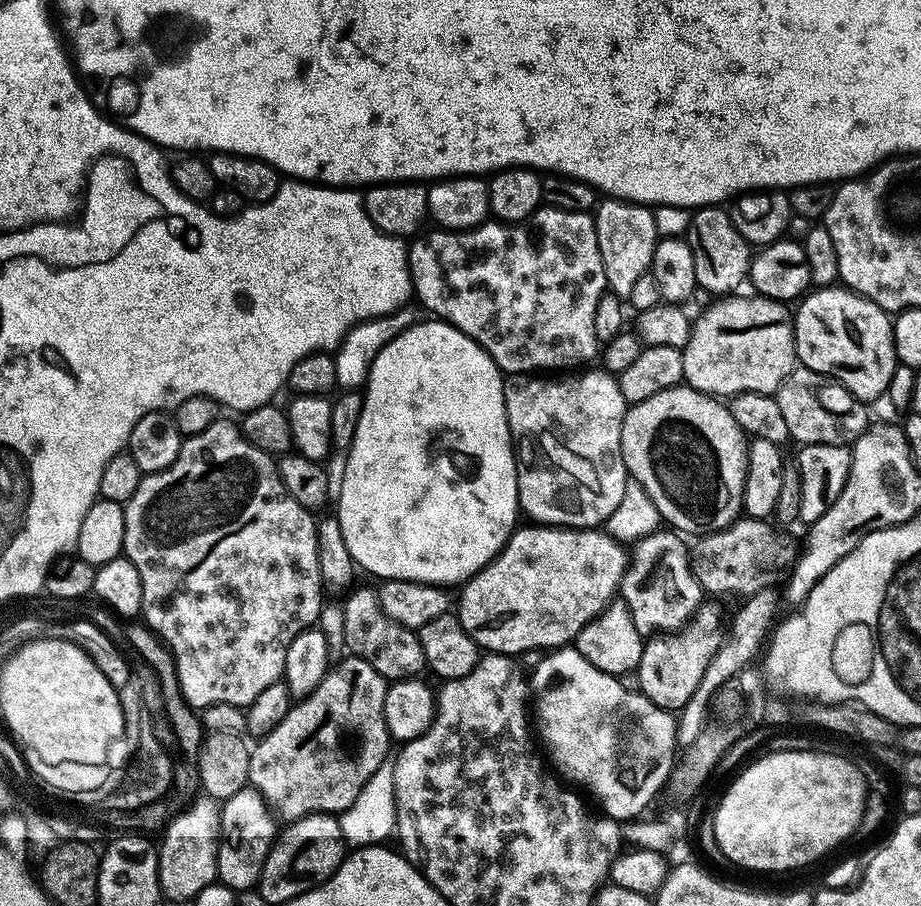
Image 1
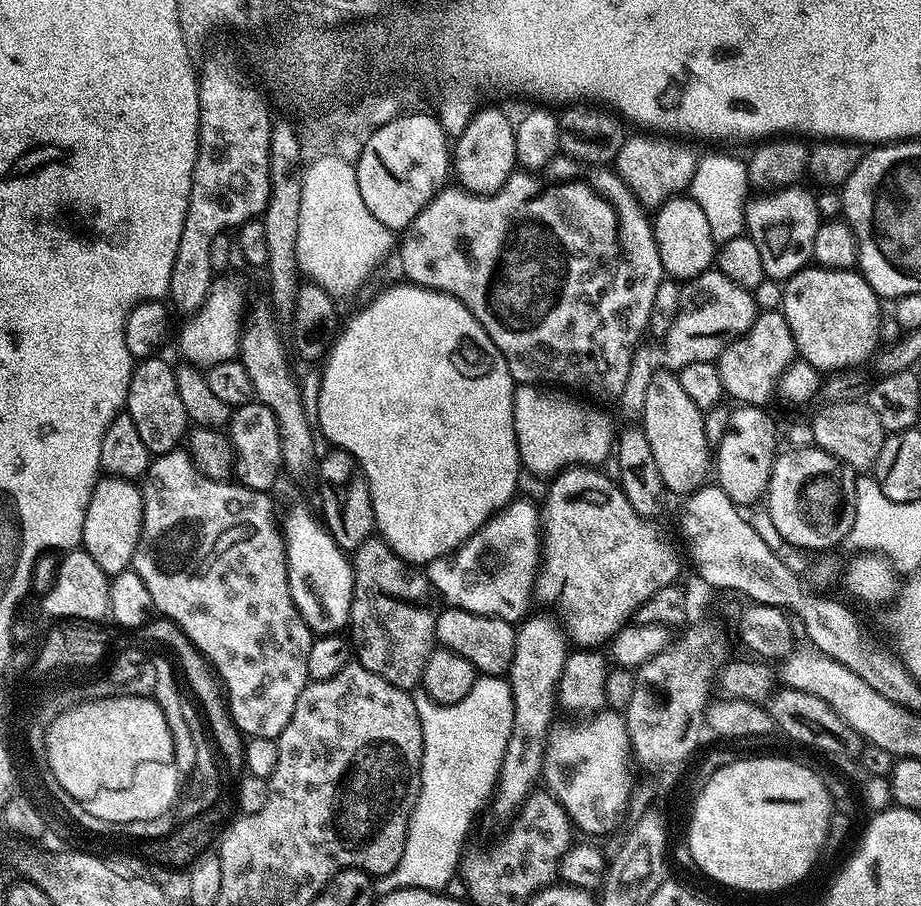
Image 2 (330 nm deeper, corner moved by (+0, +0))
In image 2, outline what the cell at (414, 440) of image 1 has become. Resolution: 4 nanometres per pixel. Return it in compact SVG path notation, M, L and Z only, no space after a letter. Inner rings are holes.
M397 282L391 285L390 290L377 292L367 303L361 312L349 318L345 328L343 325L339 329L323 361L325 364L318 394L318 432L329 445L350 453L359 462L370 486L376 519L375 531L403 560L409 564L427 566L439 556L455 552L489 518L511 504L517 495L516 483L520 480L522 465L514 430L514 381L503 356L497 353L490 334L481 332L479 322L472 317L470 310L464 308L462 302L449 298L444 292L435 292L433 288L423 289L419 284L411 282Z

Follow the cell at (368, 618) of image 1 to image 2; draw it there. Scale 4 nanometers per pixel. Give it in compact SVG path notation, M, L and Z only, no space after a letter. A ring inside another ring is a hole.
M370 538L362 542L362 546L358 546L358 550L351 553L350 563L354 573L350 628L356 631L355 659L362 666L366 666L366 670L378 674L378 678L386 678L386 682L405 690L415 689L423 681L426 662L438 644L436 639L438 600L432 585L428 582L427 571L403 560L382 538Z

